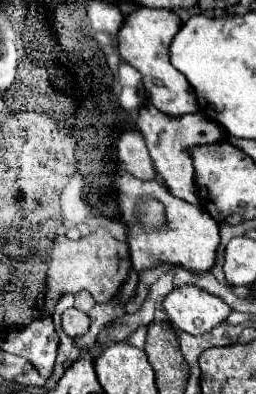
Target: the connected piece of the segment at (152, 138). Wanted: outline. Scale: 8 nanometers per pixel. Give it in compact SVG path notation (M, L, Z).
M151 104L143 106L139 110L137 118L137 128L143 132L149 154L155 164L155 172L159 174L163 186L177 198L189 202L189 204L199 204L195 182L193 182L193 162L187 156L189 144L209 144L209 142L219 142L223 140L223 130L207 120L203 114L187 114L181 118L169 118L167 114L161 114L155 110Z

